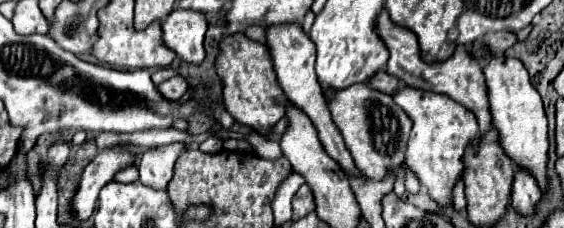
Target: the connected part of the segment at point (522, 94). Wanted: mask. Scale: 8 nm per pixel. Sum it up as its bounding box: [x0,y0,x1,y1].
[484,56,548,192]

